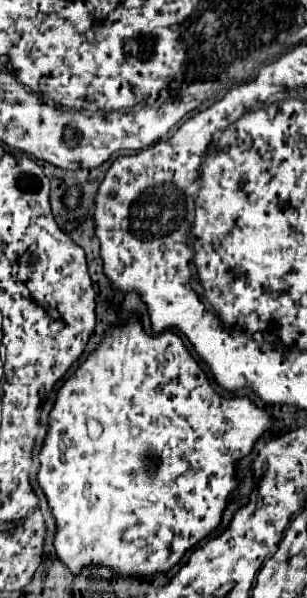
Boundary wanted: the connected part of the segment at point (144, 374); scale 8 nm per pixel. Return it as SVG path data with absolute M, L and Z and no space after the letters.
M137 320L127 322L121 328L113 328L105 334L101 344L95 348L93 354L87 356L87 360L67 378L67 382L57 392L57 402L49 414L49 432L43 440L43 448L39 452L39 486L43 488L49 508L57 522L57 534L55 534L55 552L59 560L73 570L73 574L79 574L83 566L89 564L105 564L109 568L119 570L121 576L151 576L157 572L171 570L185 550L195 546L199 540L203 540L209 532L213 532L221 520L223 508L227 504L227 496L237 488L235 476L233 476L233 464L247 456L257 442L257 438L271 426L271 416L263 410L259 410L249 398L223 398L219 396L209 380L207 374L199 368L199 364L193 360L189 350L185 348L183 340L173 332L163 332L157 336L149 336L143 332L141 324Z

